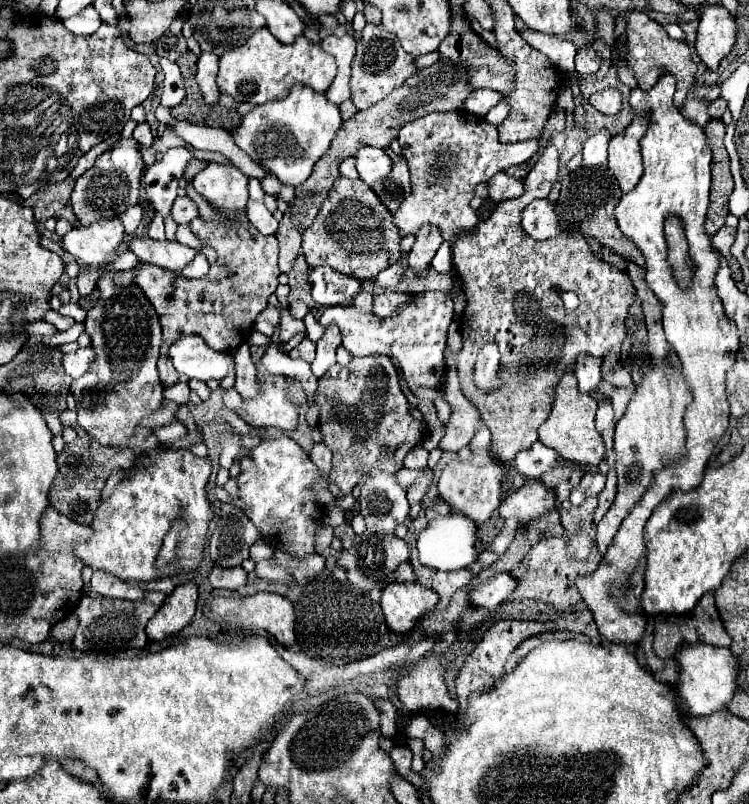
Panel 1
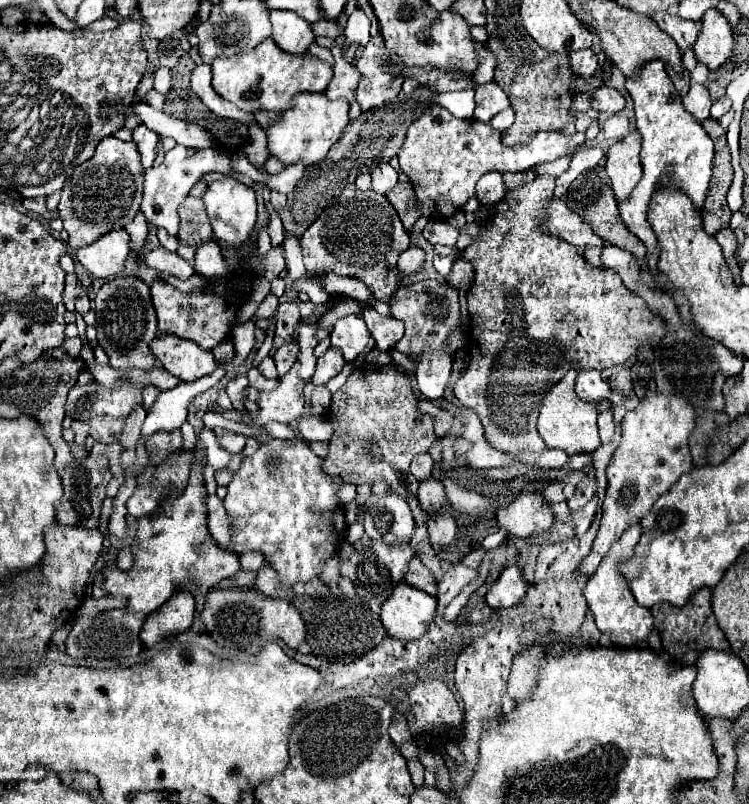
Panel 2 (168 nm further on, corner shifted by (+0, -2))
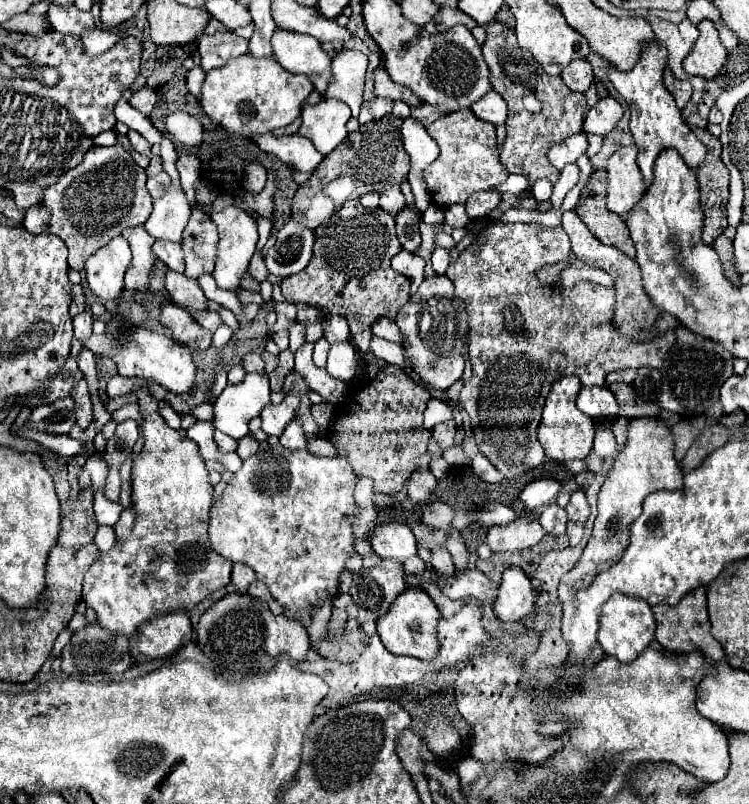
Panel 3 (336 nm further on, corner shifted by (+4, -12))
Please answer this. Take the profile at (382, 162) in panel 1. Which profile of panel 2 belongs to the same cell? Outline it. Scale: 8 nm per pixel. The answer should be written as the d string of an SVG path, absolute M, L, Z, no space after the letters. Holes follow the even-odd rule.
M379 164L373 168L373 190L387 194L397 186L397 172L391 168L391 164Z

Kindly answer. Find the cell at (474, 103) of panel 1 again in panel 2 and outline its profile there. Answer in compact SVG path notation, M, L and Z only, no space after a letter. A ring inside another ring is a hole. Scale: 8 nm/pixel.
M487 82L475 88L475 118L481 122L489 122L495 114L509 108L509 98L501 90L499 84Z

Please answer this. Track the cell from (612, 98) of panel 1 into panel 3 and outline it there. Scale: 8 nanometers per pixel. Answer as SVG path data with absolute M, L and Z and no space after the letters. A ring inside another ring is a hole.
M611 96L601 98L593 108L589 108L587 118L583 122L583 130L605 136L615 128L615 124L621 120L621 116L623 116L623 108L615 98L611 98Z

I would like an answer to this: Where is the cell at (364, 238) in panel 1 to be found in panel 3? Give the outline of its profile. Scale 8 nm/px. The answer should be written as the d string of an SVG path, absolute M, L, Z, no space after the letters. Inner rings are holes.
M349 200L337 214L333 214L333 218L329 218L329 222L323 222L321 226L315 228L313 256L299 274L293 274L283 280L283 284L281 284L283 296L289 302L313 304L319 310L323 310L325 316L339 314L341 310L349 310L351 314L359 316L369 326L381 316L395 318L395 314L409 300L409 280L405 276L397 274L389 264L397 252L401 252L401 244L395 234L393 216L381 208L365 210L359 200Z

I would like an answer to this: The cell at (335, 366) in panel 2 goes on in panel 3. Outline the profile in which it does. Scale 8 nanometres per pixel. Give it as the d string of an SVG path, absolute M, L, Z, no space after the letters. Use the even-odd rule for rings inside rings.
M305 342L295 353L294 369L305 378L313 392L319 392L325 398L325 402L329 404L341 402L347 390L345 382L333 378L325 368L317 368L311 361L311 356L308 356L310 355L308 349L313 349L313 344Z

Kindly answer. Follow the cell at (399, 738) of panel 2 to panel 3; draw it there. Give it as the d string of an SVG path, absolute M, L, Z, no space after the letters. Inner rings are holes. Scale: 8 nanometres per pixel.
M403 730L397 738L397 756L401 760L401 764L405 766L405 770L409 774L421 774L423 772L423 760L419 756L419 746L421 746L421 738L417 734L413 734L411 730Z

